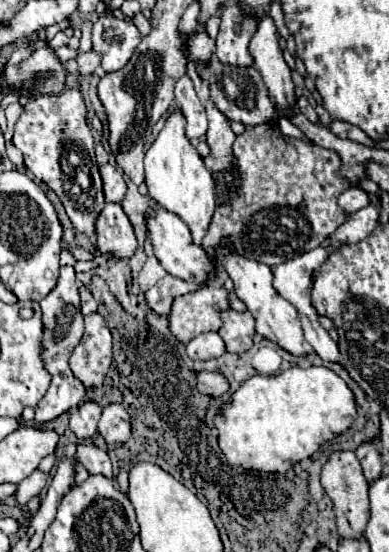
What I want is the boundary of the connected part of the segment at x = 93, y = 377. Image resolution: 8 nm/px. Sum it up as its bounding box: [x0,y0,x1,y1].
[71,313,113,387]

